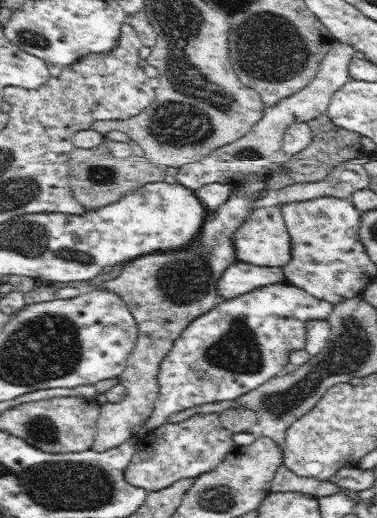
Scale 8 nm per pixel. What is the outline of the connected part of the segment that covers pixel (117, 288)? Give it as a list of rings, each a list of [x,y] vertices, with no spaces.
[[[248,173],[227,203],[221,205],[213,215],[205,217],[195,241],[176,250],[143,254],[116,270],[119,275],[115,279],[97,283],[97,287],[112,291],[126,303],[128,311],[135,318],[139,337],[127,358],[123,373],[118,377],[119,383],[126,388],[123,399],[119,403],[99,403],[101,409],[92,445],[95,451],[107,451],[138,437],[138,430],[150,415],[160,392],[158,373],[163,358],[191,321],[222,301],[217,283],[228,268],[239,262],[233,247],[233,235],[247,223],[249,213],[263,191],[265,183],[261,175]]]

